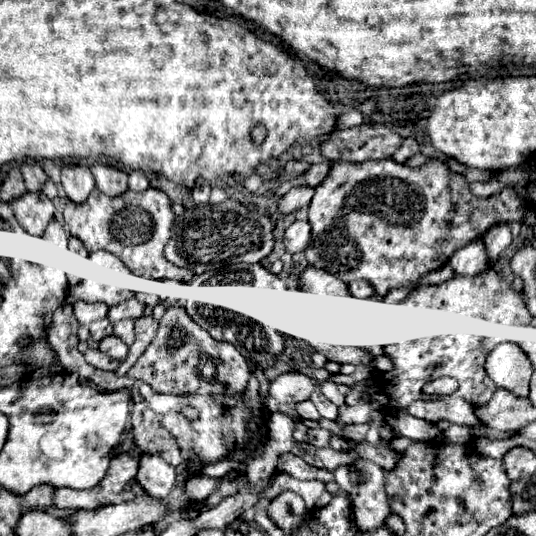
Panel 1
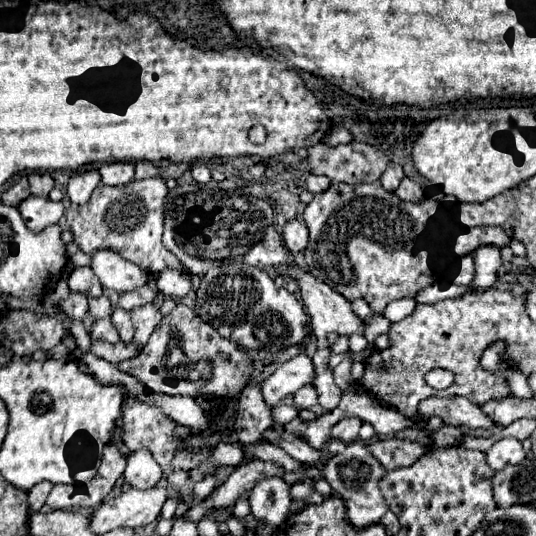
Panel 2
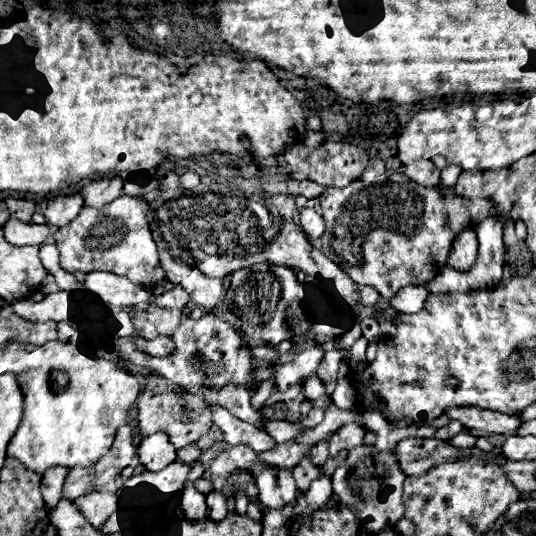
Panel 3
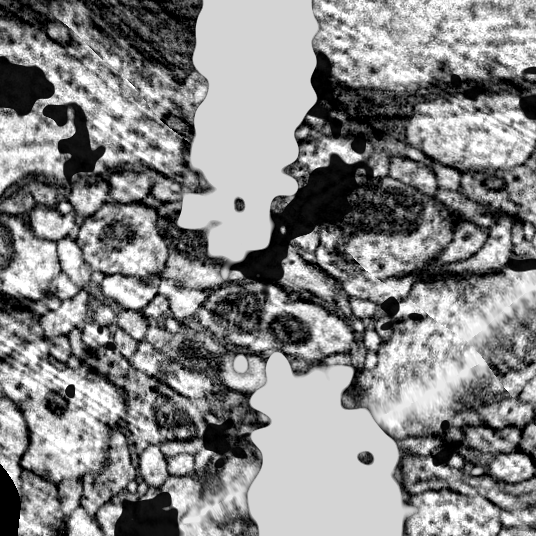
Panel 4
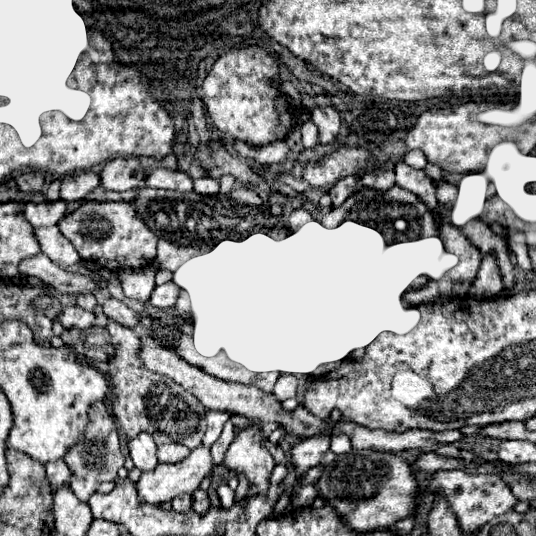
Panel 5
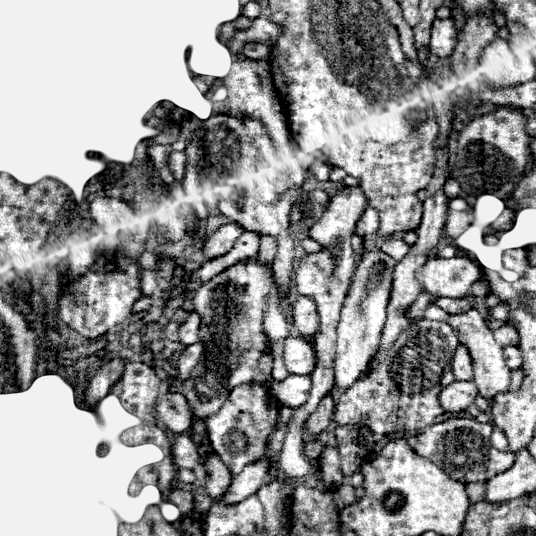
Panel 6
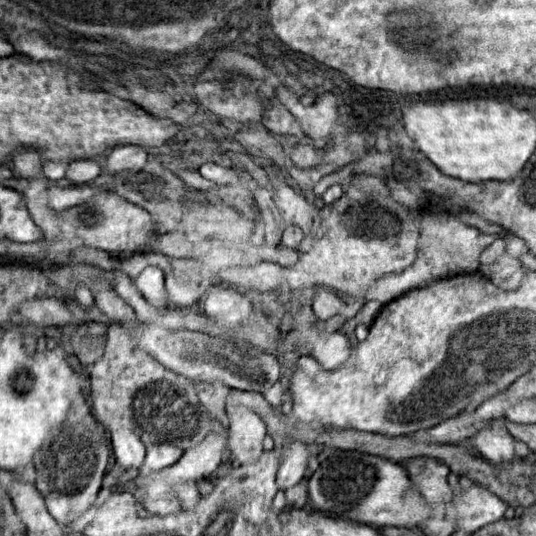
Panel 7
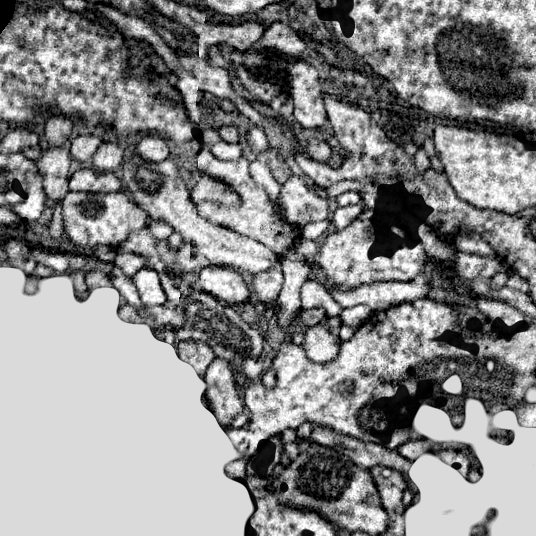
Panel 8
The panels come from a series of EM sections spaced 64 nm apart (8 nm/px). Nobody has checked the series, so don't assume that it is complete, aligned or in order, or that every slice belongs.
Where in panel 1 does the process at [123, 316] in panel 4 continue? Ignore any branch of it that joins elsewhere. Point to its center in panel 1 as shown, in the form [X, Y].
[146, 330]

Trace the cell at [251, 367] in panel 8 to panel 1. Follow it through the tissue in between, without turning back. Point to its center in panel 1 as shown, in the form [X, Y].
[307, 411]

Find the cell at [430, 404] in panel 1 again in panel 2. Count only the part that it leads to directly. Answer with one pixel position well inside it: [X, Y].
[454, 411]

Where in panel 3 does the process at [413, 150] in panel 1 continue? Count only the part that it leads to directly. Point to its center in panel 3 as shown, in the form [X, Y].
[377, 169]

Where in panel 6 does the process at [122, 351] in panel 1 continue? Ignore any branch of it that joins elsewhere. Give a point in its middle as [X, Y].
[330, 466]

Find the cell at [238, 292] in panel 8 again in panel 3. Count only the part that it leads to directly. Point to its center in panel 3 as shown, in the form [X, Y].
[206, 292]

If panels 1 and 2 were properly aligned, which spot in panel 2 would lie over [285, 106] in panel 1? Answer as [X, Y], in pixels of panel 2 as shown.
[284, 117]

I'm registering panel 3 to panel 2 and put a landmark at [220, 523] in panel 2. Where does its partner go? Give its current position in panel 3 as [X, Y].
[231, 509]

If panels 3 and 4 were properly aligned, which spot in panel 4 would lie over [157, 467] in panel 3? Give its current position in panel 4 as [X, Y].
[159, 485]

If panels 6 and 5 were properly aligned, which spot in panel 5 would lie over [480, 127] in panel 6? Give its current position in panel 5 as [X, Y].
[408, 473]

